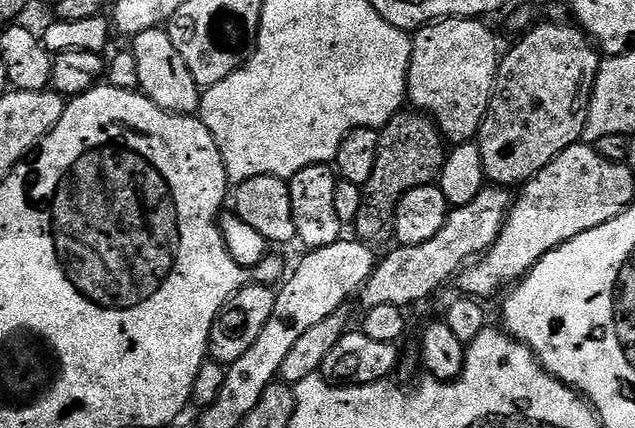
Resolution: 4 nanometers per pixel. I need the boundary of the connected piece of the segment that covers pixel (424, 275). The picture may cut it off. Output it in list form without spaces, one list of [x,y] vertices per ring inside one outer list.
[[[484,186],[473,201],[448,210],[445,225],[441,225],[440,231],[430,241],[421,245],[392,246],[392,251],[376,262],[373,273],[363,282],[357,296],[360,308],[393,305],[410,309],[414,303],[425,302],[450,279],[452,282],[464,267],[484,255],[493,241],[497,241],[512,202],[513,195],[508,188]]]

